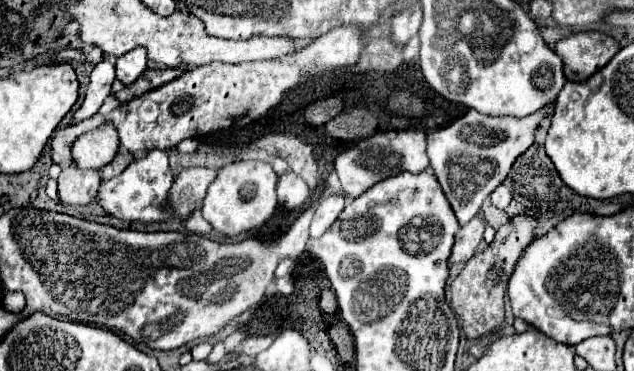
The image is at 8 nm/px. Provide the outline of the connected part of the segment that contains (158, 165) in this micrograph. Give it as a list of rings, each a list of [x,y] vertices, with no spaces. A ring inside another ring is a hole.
[[[152,150],[144,158],[134,160],[122,174],[102,182],[100,186],[100,204],[104,210],[120,220],[140,220],[140,222],[162,222],[168,220],[170,214],[164,208],[164,202],[168,198],[168,190],[172,186],[174,178],[168,166],[168,152],[164,150]]]

